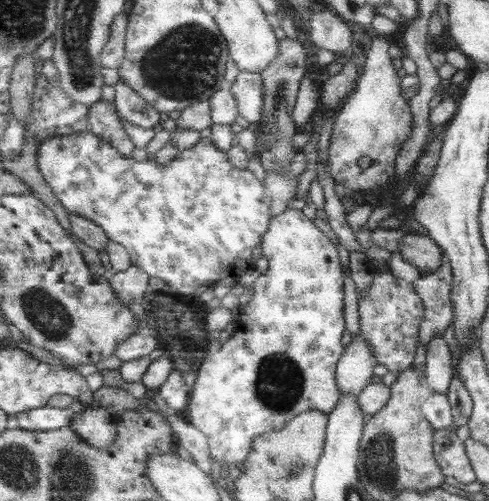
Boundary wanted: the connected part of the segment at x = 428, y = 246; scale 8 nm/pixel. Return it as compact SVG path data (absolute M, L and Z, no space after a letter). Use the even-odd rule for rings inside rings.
M407 233L398 246L402 256L415 264L423 276L438 272L443 265L443 248L430 236Z

